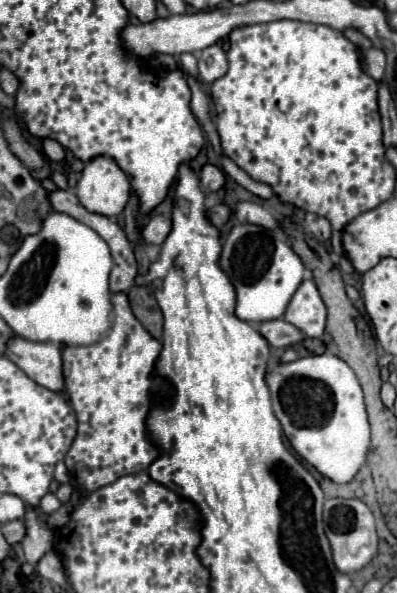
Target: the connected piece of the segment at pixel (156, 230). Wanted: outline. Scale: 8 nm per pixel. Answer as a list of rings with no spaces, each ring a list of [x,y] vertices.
[[[153,216],[141,230],[145,244],[163,244],[167,234],[171,232],[171,218],[169,216]]]

